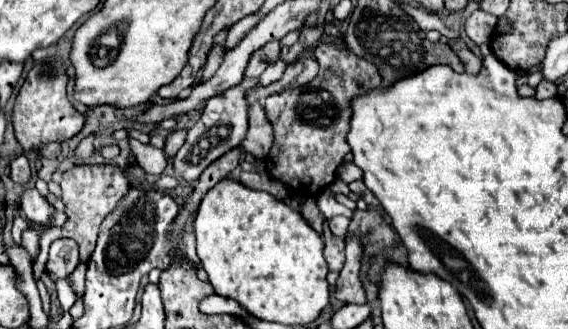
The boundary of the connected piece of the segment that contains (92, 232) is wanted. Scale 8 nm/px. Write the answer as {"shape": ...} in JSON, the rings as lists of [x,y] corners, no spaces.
{"shape":[[[73,166],[71,170],[63,172],[61,180],[61,200],[65,204],[67,222],[61,226],[61,238],[71,238],[79,244],[79,262],[89,262],[97,232],[103,218],[117,206],[121,196],[127,194],[129,182],[117,166]]]}

